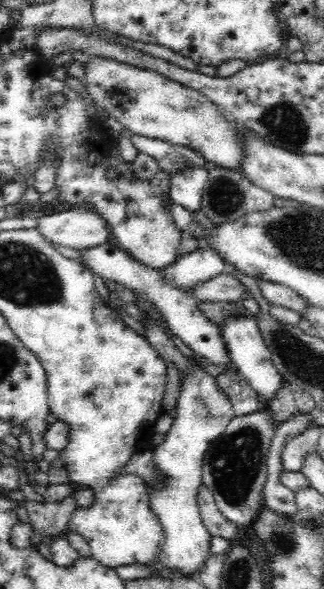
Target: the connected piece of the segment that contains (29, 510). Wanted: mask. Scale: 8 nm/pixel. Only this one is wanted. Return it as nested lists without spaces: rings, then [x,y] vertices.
[[[71,484],[71,492],[62,500],[55,502],[37,501],[16,501],[22,513],[30,518],[33,527],[32,545],[38,545],[41,539],[54,535],[62,536],[62,530],[66,529],[74,510],[79,507],[75,500],[75,493],[78,490],[90,489],[87,485]]]

